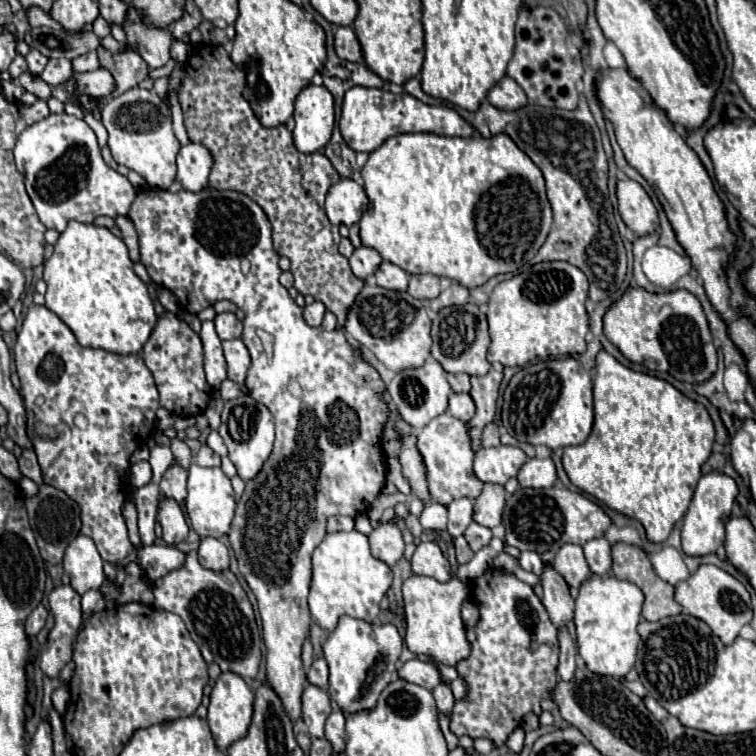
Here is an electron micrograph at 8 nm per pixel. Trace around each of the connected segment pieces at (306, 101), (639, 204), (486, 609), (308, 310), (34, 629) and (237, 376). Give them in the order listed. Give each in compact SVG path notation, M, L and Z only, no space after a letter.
M308 84L296 98L294 120L294 146L304 154L322 150L334 128L334 98L328 88Z
M618 180L616 184L616 198L618 198L618 212L624 224L636 234L644 236L656 230L658 212L652 204L646 190L634 180Z
M488 570L482 578L472 582L472 598L480 608L480 622L476 626L476 642L472 644L470 658L458 664L458 674L468 684L468 694L464 700L454 704L450 730L456 736L468 734L470 738L492 738L496 746L502 746L508 734L520 726L522 718L528 712L540 714L540 700L550 696L550 690L556 684L556 666L558 666L558 636L554 624L550 624L548 612L542 606L540 598L534 594L532 586L518 580L512 574L500 570Z
M312 302L304 308L304 320L310 324L310 326L320 326L322 324L322 318L324 318L324 304L322 302Z
M38 604L38 606L34 608L34 612L32 612L32 614L28 616L28 620L26 620L26 634L28 634L28 636L36 636L36 634L44 628L46 616L48 616L48 610L46 610L42 604Z
M224 340L222 348L224 348L226 364L228 364L228 378L238 384L244 384L246 372L250 366L250 354L244 342L242 340Z

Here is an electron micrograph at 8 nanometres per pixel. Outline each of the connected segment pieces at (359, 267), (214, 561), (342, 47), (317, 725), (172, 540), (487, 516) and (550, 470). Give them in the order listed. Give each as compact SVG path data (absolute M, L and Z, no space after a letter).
M368 246L356 248L354 254L350 256L352 272L354 272L358 278L368 278L368 276L372 276L380 264L382 264L380 254L378 254L374 248L368 248Z
M202 538L200 548L198 548L198 556L200 556L202 566L206 566L210 570L216 570L216 572L226 570L228 564L230 564L228 548L216 538Z
M340 26L334 34L334 48L338 58L350 60L350 62L360 62L362 60L362 50L358 44L358 38L350 26Z
M308 684L302 694L302 720L308 726L310 736L324 738L324 724L332 712L330 694L318 686Z
M164 498L160 502L158 520L162 524L162 540L168 546L178 546L180 542L186 540L186 536L188 536L188 524L186 524L186 518L182 514L180 504L176 504L170 498Z
M484 484L482 494L474 500L474 520L486 528L494 528L502 522L506 490L502 484Z
M528 458L528 462L520 468L518 472L518 482L524 488L550 488L558 482L556 476L556 466L552 458L538 460L538 458Z

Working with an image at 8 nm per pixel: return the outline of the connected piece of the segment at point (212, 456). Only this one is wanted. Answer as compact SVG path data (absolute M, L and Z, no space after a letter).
M204 444L196 456L196 464L198 466L220 466L220 456L216 452L212 452L212 448L208 444Z

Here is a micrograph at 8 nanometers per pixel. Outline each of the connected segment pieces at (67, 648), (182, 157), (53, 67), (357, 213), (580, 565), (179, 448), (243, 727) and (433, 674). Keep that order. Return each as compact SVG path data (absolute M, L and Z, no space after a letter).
M58 586L48 594L50 610L56 618L40 654L40 670L48 678L56 678L72 658L72 642L82 622L80 596L70 586Z
M202 144L182 146L178 152L176 180L188 192L200 192L208 186L208 174L212 168L212 156Z
M66 58L60 60L48 60L46 68L42 70L40 78L48 84L48 86L60 86L64 84L68 78L72 76L72 64Z
M340 178L336 184L330 186L326 194L326 216L332 224L356 224L366 206L368 196L364 188L352 178Z
M564 544L556 552L556 560L552 566L564 576L568 586L578 588L590 576L590 568L586 564L582 546L578 546L578 544Z
M174 438L172 444L170 444L170 450L172 450L174 458L176 458L176 464L178 464L180 468L188 470L188 466L192 464L192 452L190 452L190 448L188 448L182 440Z
M224 672L210 694L210 706L208 706L208 726L210 732L214 736L214 742L220 750L226 750L232 742L242 740L250 728L250 720L252 720L252 704L254 704L254 692L246 686L246 682L232 672Z
M408 660L400 672L398 672L400 678L404 678L406 682L412 682L412 684L418 684L426 690L434 690L440 682L442 682L442 676L440 676L440 670L434 666L434 662L424 662L424 660Z

